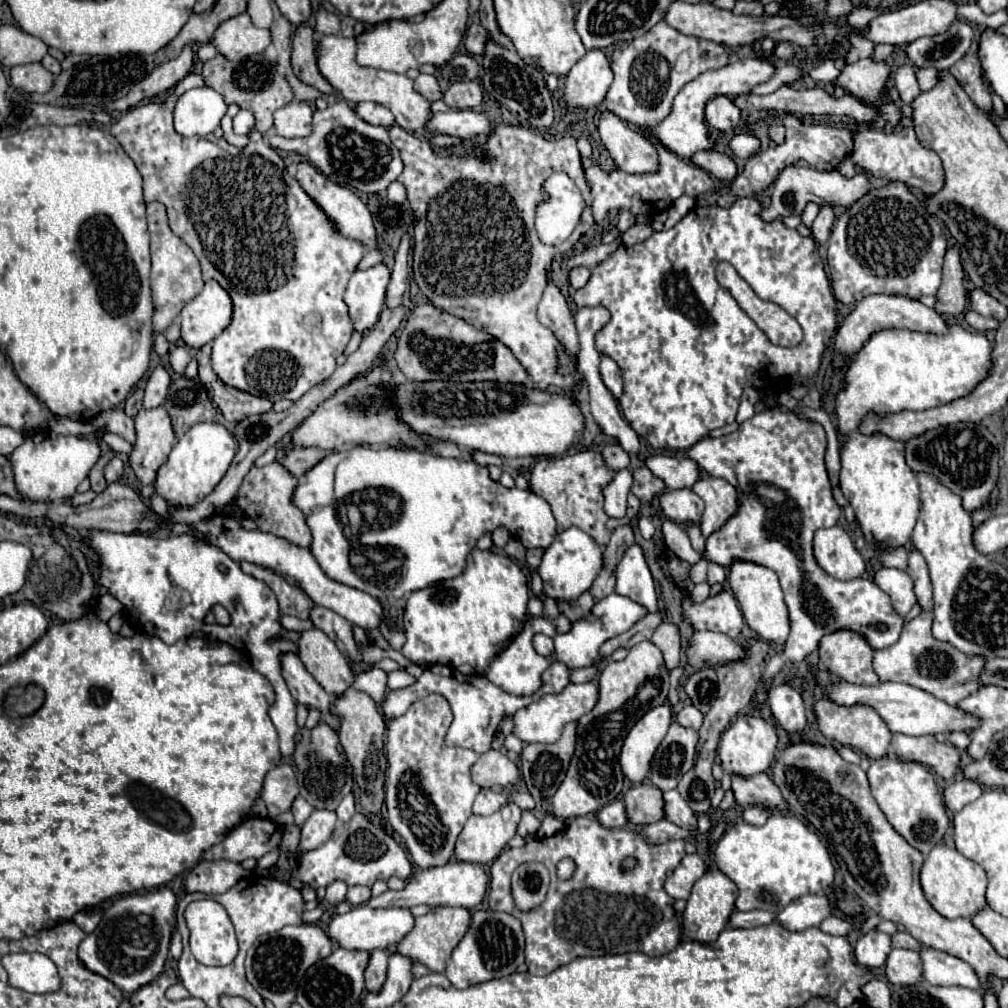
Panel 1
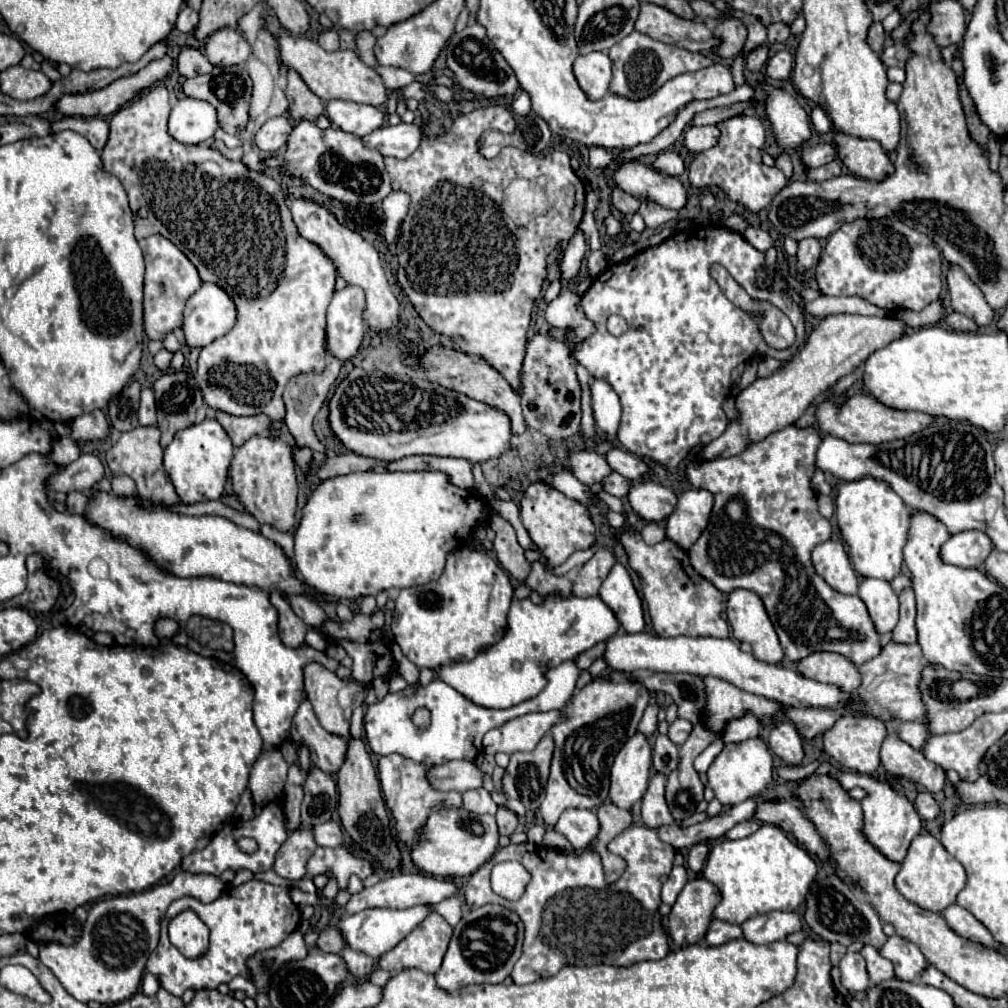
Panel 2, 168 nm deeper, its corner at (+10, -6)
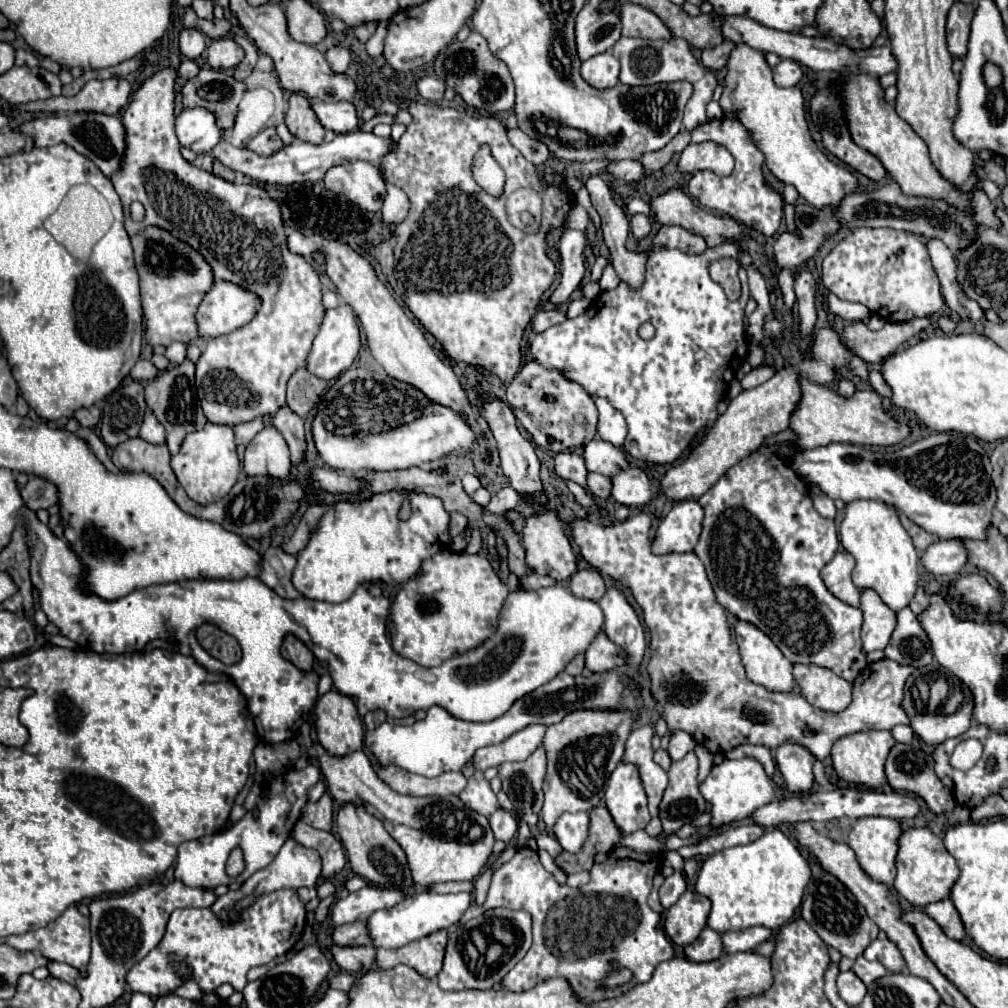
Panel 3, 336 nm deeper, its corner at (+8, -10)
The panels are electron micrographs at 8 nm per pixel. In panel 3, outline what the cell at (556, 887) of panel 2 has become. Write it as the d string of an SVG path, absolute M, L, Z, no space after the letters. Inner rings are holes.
M617 846L607 854L607 858L591 868L591 880L581 886L581 888L571 888L571 886L561 886L549 874L541 862L535 850L531 848L519 848L517 854L505 862L501 868L497 868L491 876L491 888L487 892L487 900L483 906L475 906L473 914L481 914L485 910L503 906L503 908L513 908L513 910L525 910L533 916L533 946L525 954L525 958L503 978L505 990L511 992L525 992L533 988L535 984L563 976L569 980L573 990L585 1000L603 1000L603 998L613 998L619 996L621 992L627 992L635 984L647 982L655 970L657 964L671 960L673 958L673 944L665 936L663 928L659 928L661 916L653 912L647 904L649 892L653 890L653 878L661 868L661 854L651 854L651 852L635 852L627 846ZM617 968L627 968L633 972L633 978L619 986L619 988L603 988L603 980Z

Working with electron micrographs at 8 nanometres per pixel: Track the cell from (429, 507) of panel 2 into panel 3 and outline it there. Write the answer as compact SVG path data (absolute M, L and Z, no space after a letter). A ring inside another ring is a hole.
M391 490L391 492L373 494L371 498L357 500L357 502L337 500L321 516L317 528L313 528L309 536L307 546L297 554L297 566L293 570L293 584L305 598L323 600L323 602L347 600L357 590L357 586L365 586L373 582L405 584L419 576L421 564L427 558L451 546L449 526L451 526L451 516L445 510L441 498L425 494L425 492ZM405 500L411 504L411 516L407 520L401 520L399 510Z

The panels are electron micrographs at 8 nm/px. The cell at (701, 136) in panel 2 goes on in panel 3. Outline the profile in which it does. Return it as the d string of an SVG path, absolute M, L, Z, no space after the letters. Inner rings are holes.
M699 142L689 144L679 158L681 172L697 172L697 170L713 170L719 176L729 176L733 172L733 156L727 148L715 142Z

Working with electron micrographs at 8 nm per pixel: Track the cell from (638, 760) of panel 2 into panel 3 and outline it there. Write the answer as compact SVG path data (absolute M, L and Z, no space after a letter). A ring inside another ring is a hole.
M619 762L609 778L605 792L607 808L623 834L645 828L649 822L647 794L641 784L639 768L631 762Z

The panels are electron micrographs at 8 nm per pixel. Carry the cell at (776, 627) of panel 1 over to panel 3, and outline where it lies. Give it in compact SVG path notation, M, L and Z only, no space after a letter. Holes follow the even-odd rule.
M737 620L735 638L749 680L773 692L789 692L793 688L793 664L781 654L765 632L751 622Z

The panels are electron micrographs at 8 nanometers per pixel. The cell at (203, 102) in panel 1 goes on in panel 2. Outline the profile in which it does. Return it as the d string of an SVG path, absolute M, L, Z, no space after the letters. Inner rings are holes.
M195 98L179 100L169 116L169 134L181 144L201 144L213 138L217 112L211 104Z

